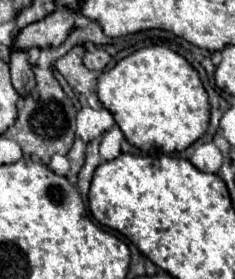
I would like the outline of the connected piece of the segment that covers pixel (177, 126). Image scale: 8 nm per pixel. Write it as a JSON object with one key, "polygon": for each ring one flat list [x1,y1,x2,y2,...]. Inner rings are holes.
{"polygon":[[148,46,120,60,98,78,98,98,110,110,128,144,142,152,172,154,194,144,210,120,208,94,198,72,166,46]]}

